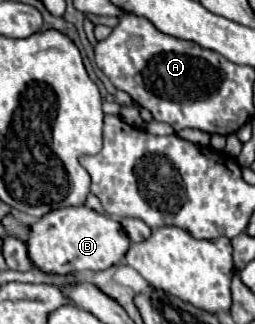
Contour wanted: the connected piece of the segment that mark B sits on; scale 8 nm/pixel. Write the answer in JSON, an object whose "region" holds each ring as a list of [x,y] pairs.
{"region":[[[86,205],[70,207],[70,209],[54,209],[54,213],[46,213],[40,217],[30,231],[28,253],[34,265],[38,265],[46,273],[68,275],[70,271],[102,271],[116,263],[120,263],[130,247],[130,239],[122,225],[94,209],[86,209]]]}

